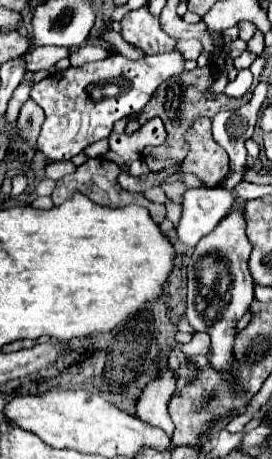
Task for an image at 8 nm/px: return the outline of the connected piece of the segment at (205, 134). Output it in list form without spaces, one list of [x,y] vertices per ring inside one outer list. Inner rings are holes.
[[[200,117],[188,131],[190,151],[184,159],[184,173],[194,173],[208,187],[218,187],[228,173],[228,155],[212,137],[212,119]]]

